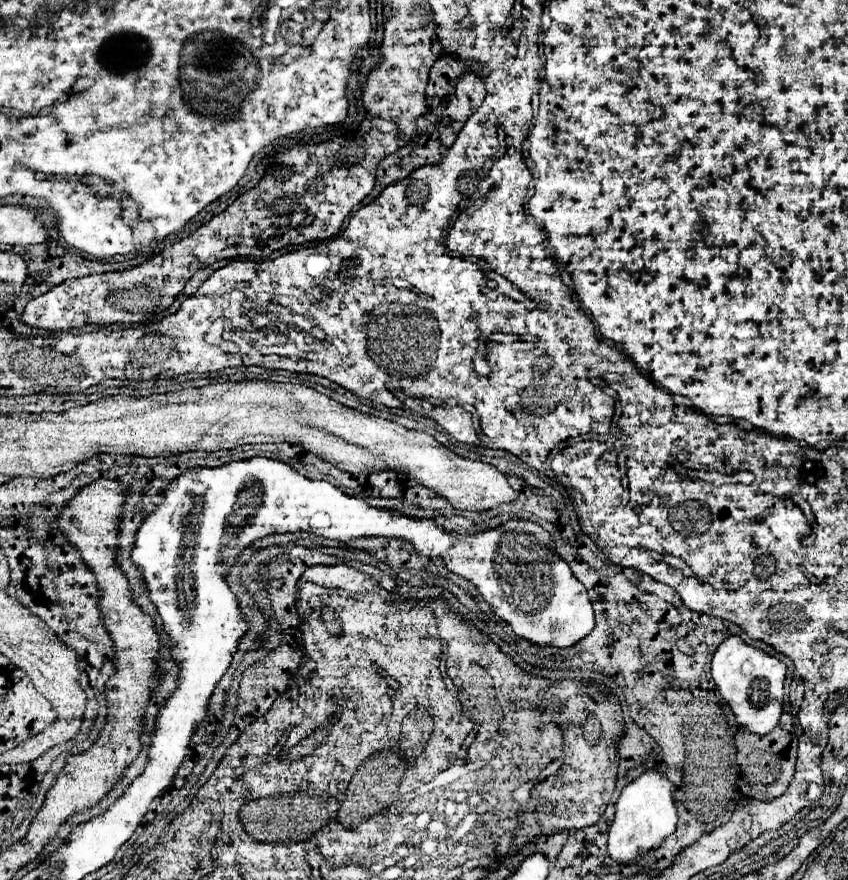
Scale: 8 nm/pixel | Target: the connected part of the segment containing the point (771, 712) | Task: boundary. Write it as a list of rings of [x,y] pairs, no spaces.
[[[738,635],[722,641],[712,657],[712,679],[722,699],[732,707],[738,725],[748,727],[758,735],[770,733],[780,721],[784,709],[784,677],[784,661],[780,661],[776,655],[768,655],[762,649],[744,643]]]

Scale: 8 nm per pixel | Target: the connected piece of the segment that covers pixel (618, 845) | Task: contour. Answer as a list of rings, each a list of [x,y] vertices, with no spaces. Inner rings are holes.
[[[646,769],[640,777],[628,783],[616,803],[616,815],[608,833],[608,855],[618,863],[630,863],[634,857],[658,847],[674,833],[678,823],[678,809],[674,799],[674,783],[658,769]]]

